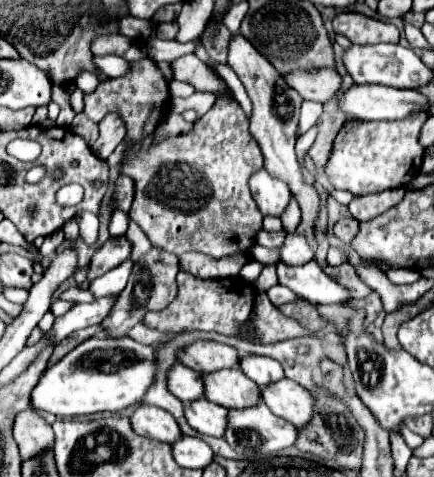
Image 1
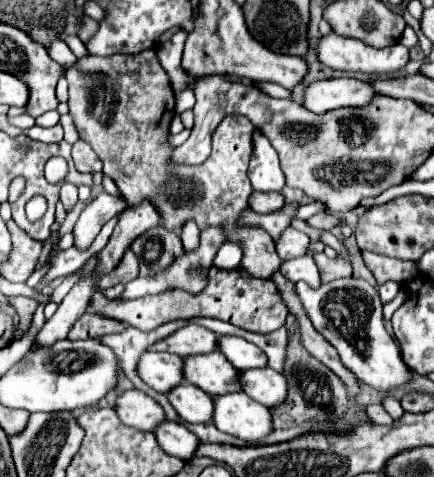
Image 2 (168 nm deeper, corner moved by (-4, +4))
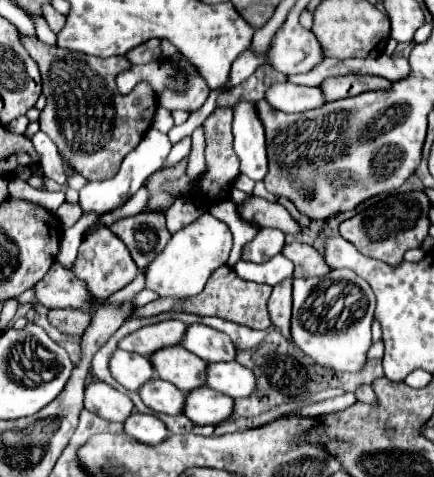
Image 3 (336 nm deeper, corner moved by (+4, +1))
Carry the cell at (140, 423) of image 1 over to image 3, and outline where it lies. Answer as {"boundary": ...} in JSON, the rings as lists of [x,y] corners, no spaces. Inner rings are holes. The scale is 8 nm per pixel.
{"boundary":[[[92,382],[90,386],[86,386],[84,408],[88,408],[90,412],[98,414],[108,422],[120,422],[120,424],[124,424],[126,418],[134,414],[132,400],[104,382]]]}

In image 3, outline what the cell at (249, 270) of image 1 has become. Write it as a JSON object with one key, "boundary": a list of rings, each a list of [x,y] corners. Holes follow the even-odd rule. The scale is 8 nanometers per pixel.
{"boundary":[[[282,254],[270,258],[270,260],[264,262],[264,264],[245,262],[242,260],[242,262],[238,262],[238,264],[234,266],[234,270],[238,272],[240,278],[244,278],[244,280],[264,282],[264,284],[270,284],[270,286],[276,286],[276,284],[280,284],[282,280],[294,276],[294,266],[292,266],[292,262],[288,262],[288,258],[284,258]]]}

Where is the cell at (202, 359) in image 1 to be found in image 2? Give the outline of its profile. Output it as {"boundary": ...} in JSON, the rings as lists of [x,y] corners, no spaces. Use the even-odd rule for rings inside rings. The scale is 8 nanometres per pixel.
{"boundary":[[[194,323],[180,327],[172,335],[148,347],[148,351],[166,351],[180,357],[194,355],[194,353],[212,353],[214,349],[216,349],[216,333]]]}

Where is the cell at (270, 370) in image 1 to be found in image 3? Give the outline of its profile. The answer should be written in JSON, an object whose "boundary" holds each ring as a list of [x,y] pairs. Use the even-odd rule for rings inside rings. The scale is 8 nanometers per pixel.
{"boundary":[[[204,324],[188,326],[182,346],[192,354],[200,356],[204,362],[230,362],[236,360],[236,346],[222,332],[208,328]]]}

